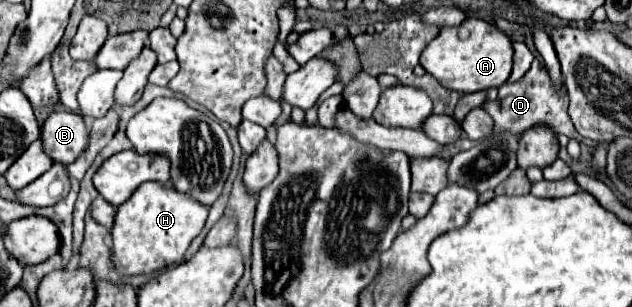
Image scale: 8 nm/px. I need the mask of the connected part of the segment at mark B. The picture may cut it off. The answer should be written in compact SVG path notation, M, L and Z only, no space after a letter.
M51 113L41 129L45 153L63 165L73 163L89 145L89 127L77 113Z

